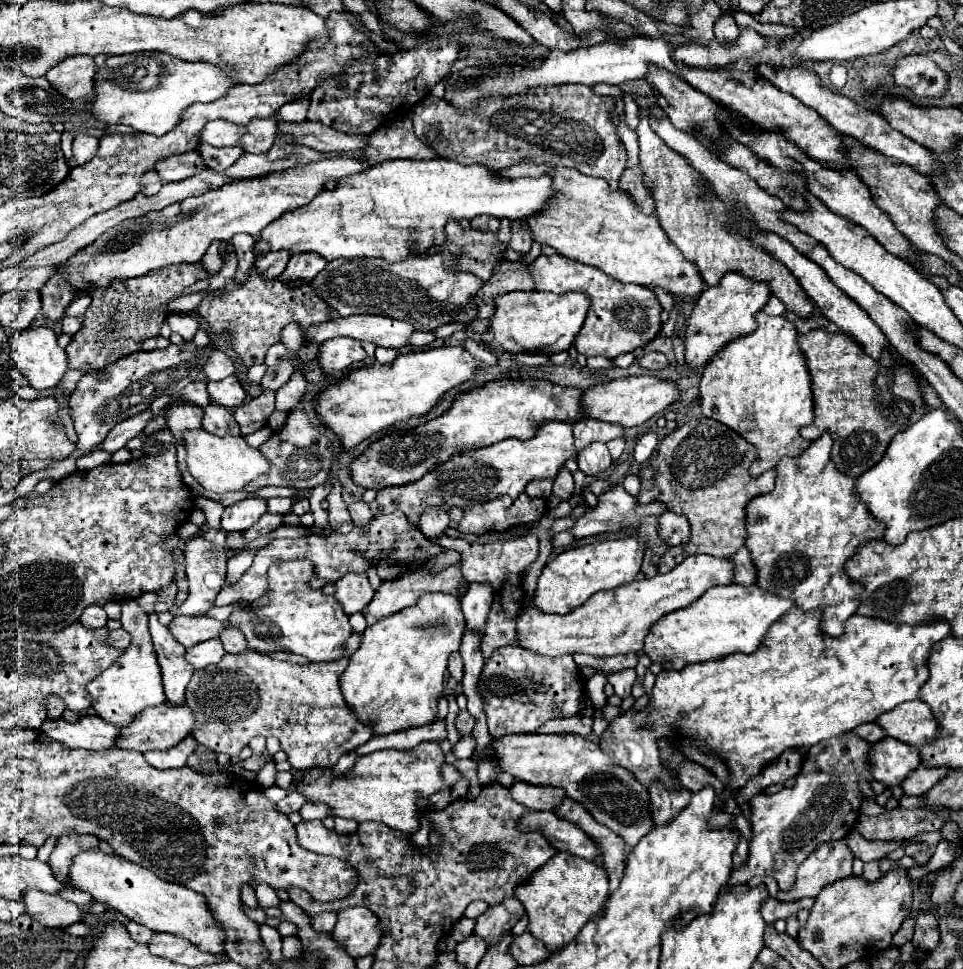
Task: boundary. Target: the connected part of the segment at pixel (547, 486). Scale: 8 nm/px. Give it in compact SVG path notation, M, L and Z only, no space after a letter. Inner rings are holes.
M534 480L528 484L526 494L530 498L548 498L552 494L552 480Z

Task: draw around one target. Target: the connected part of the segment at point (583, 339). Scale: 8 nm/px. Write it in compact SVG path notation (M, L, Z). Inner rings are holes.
M560 254L538 256L530 264L530 272L536 282L536 290L550 290L558 294L566 290L582 290L582 292L588 292L588 296L592 298L592 306L588 310L584 326L574 342L576 350L586 358L588 356L616 358L624 352L634 352L636 348L648 344L662 328L662 322L660 322L662 306L654 290L640 288L636 284L620 284L618 280L604 276L604 272L600 270L592 266L584 266Z

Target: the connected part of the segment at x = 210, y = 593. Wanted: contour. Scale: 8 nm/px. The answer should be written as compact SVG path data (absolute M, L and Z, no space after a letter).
M196 536L196 538L192 538L186 544L184 556L186 556L186 576L188 576L188 582L190 582L190 590L188 590L190 594L188 594L188 598L186 598L186 602L182 606L172 608L170 612L174 612L176 616L178 614L184 614L184 616L204 616L214 606L214 600L216 600L218 592L224 586L224 580L226 580L226 560L228 560L226 558L226 550L206 542L200 536Z

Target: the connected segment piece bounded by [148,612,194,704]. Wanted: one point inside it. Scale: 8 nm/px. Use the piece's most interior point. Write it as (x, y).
(176, 672)

